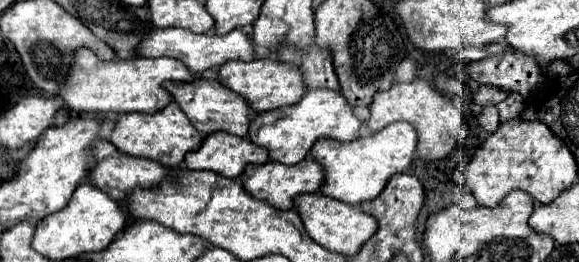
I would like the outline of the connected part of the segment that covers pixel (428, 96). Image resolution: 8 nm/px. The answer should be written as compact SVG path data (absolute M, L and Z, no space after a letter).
M415 78L413 82L393 84L389 90L377 92L373 96L371 118L367 122L371 132L379 132L387 124L399 122L399 120L411 122L417 128L417 134L419 134L417 150L419 150L419 158L425 162L445 158L457 144L461 144L469 136L469 126L465 122L461 108L457 108L449 96L441 94L435 88L435 84L427 82L425 78Z

